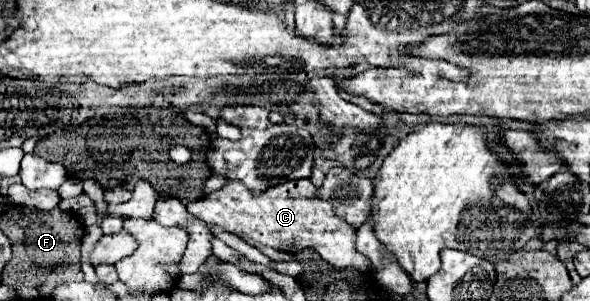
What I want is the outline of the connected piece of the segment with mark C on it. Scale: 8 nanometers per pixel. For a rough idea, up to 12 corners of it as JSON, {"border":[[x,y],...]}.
{"border":[[310,180],[242,182],[188,212],[248,244],[370,268],[356,228]]}

